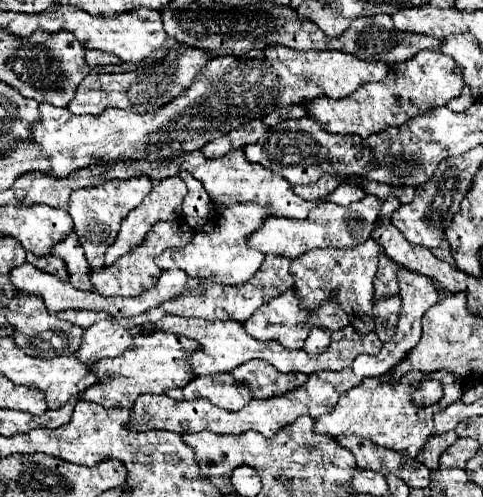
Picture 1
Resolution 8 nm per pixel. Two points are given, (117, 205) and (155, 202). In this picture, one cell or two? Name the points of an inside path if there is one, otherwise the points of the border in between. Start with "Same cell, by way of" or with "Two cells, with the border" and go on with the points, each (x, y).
Two cells, with the border (105, 266), (107, 248), (116, 240), (123, 220), (133, 210), (136, 210), (140, 203), (144, 202), (144, 199), (150, 194), (153, 187)

